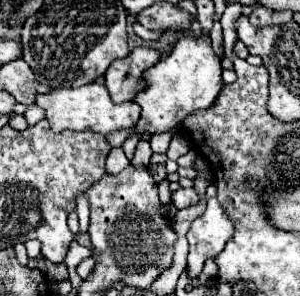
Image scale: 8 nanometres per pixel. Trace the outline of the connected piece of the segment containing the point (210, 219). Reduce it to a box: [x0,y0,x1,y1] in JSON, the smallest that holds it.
[187,198,233,280]

